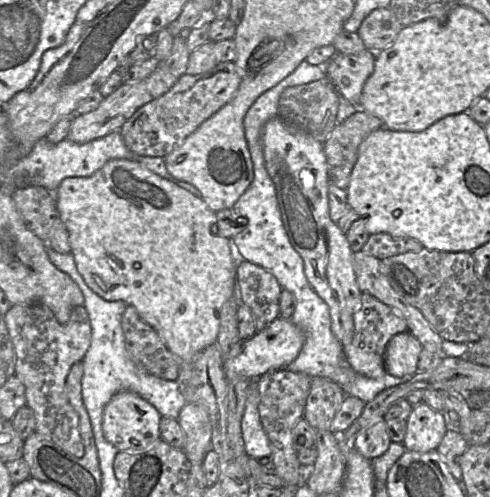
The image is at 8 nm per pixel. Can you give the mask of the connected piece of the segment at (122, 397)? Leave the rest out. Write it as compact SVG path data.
M121 390L103 409L103 435L118 451L141 453L160 440L160 418L156 408L137 393Z

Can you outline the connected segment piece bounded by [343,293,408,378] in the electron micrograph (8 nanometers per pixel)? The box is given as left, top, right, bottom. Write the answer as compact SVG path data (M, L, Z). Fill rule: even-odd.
M361 293L361 306L353 315L354 334L349 345L343 346L345 359L358 374L369 378L379 378L387 373L385 368L385 351L391 338L408 331L406 321L391 307L375 297Z

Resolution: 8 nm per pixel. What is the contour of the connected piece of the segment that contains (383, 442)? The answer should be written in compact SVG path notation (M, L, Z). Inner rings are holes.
M381 418L357 433L353 441L353 448L372 461L383 455L391 443L386 423L384 418Z

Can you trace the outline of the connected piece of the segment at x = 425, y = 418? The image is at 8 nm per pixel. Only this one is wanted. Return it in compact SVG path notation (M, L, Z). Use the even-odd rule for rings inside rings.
M422 402L413 406L403 445L410 451L434 451L438 449L447 431L443 412Z

